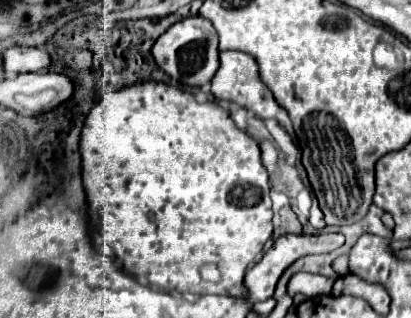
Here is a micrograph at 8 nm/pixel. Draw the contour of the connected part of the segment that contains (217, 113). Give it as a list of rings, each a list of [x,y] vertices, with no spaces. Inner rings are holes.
[[[140,81],[140,83],[134,83],[134,85],[128,85],[128,87],[122,87],[118,91],[112,91],[112,93],[106,93],[96,105],[94,109],[88,113],[86,117],[86,123],[84,123],[84,129],[82,129],[82,139],[80,139],[80,153],[82,153],[82,181],[84,181],[84,191],[86,191],[86,201],[88,201],[88,207],[98,213],[97,230],[98,233],[108,241],[108,245],[114,249],[116,257],[122,261],[124,267],[130,267],[134,275],[148,275],[148,281],[152,287],[156,289],[164,289],[164,291],[176,291],[176,293],[192,293],[192,295],[208,295],[208,293],[214,293],[214,295],[232,295],[232,297],[246,297],[246,287],[242,285],[244,281],[244,271],[246,267],[254,261],[254,257],[264,249],[264,243],[272,237],[272,201],[270,201],[270,185],[268,185],[268,173],[262,165],[262,159],[260,159],[260,149],[258,149],[258,143],[248,135],[244,133],[242,129],[236,127],[236,123],[232,121],[230,113],[220,109],[216,103],[198,103],[196,97],[188,91],[182,91],[174,85],[164,85],[160,81]],[[204,265],[216,265],[220,269],[220,281],[214,283],[214,281],[206,281],[202,275],[200,275],[200,269]]]

